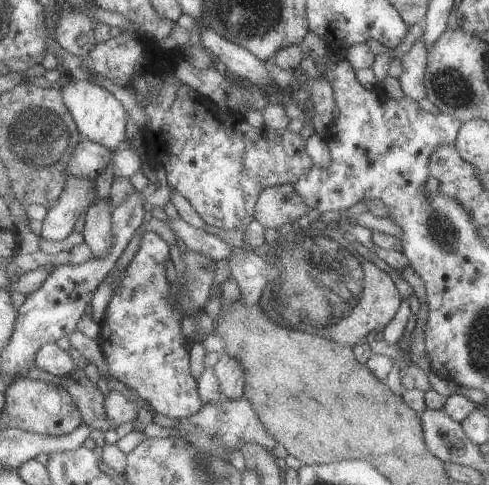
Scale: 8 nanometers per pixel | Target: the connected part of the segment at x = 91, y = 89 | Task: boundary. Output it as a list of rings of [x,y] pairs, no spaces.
[[[74,79],[61,90],[63,100],[76,119],[83,138],[107,146],[112,152],[117,151],[119,144],[127,138],[127,119],[129,118],[128,111],[117,96],[98,83]]]

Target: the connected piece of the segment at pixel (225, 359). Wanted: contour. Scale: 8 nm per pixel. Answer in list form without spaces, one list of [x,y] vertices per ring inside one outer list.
[[[222,354],[221,360],[214,368],[219,378],[221,392],[225,394],[228,401],[241,398],[246,394],[245,368],[237,362],[237,358]]]

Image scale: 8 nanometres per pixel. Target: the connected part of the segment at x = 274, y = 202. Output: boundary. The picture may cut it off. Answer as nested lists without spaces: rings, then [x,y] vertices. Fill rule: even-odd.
[[[293,184],[270,187],[261,194],[256,205],[256,220],[266,228],[281,228],[284,224],[295,226],[297,220],[307,215],[310,207]]]

